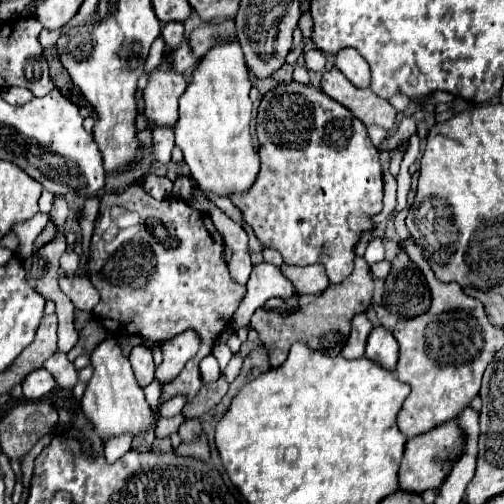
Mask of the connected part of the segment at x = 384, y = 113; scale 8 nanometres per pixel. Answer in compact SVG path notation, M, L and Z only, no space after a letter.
M329 69L323 73L321 89L331 99L345 105L355 117L359 117L367 127L369 125L381 125L383 129L391 129L395 123L397 111L389 105L389 101L383 101L371 89L357 89L339 69Z

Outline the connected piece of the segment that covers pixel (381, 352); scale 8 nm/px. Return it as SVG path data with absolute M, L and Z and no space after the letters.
M373 327L373 331L367 337L367 349L365 355L385 369L395 369L397 365L397 341L391 331L385 327Z

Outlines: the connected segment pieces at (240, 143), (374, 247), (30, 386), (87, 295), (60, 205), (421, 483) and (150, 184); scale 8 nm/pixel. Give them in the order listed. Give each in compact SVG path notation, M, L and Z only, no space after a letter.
M225 37L203 55L179 99L175 143L185 155L191 177L205 191L227 195L247 191L259 173L259 157L251 145L251 81L237 39Z
M373 239L369 245L367 245L367 251L365 251L365 261L371 265L375 265L375 261L379 263L383 259L383 239Z
M41 367L41 369L31 371L31 373L23 379L21 387L23 387L25 399L35 401L35 399L41 399L43 395L47 395L49 391L53 391L55 379L53 379L53 375L51 375L47 369Z
M61 275L59 287L73 301L73 305L81 311L91 311L99 303L97 289L83 275Z
M55 197L53 201L53 209L49 211L51 215L51 221L57 225L57 231L63 231L63 223L69 215L69 207L67 207L67 201L63 197Z
M451 419L431 429L429 433L409 439L405 445L405 453L403 453L403 461L399 469L401 489L413 491L413 493L423 493L427 489L439 489L443 481L447 479L447 475L451 473L455 461L459 461L459 457L463 455L463 449L465 449L465 437L463 437L463 431L457 419Z
M145 175L145 181L143 181L143 189L155 197L155 199L163 199L163 197L169 197L171 195L171 187L173 183L167 179L167 177L157 177L157 175Z

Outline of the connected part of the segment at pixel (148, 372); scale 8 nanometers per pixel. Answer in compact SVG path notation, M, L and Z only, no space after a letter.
M137 345L133 347L131 355L129 355L129 361L131 361L131 367L135 371L135 377L137 377L137 383L141 387L147 387L153 379L155 379L155 363L153 363L153 353L143 347L143 345Z

